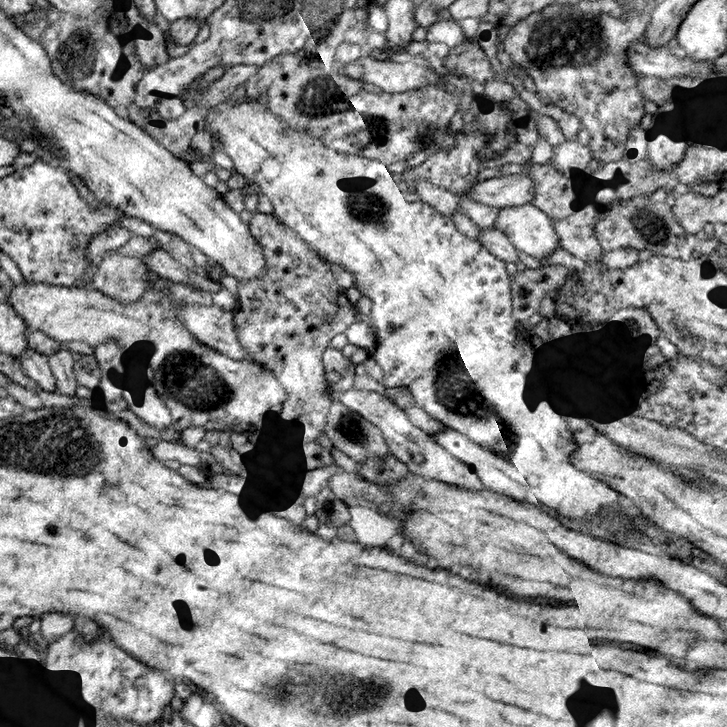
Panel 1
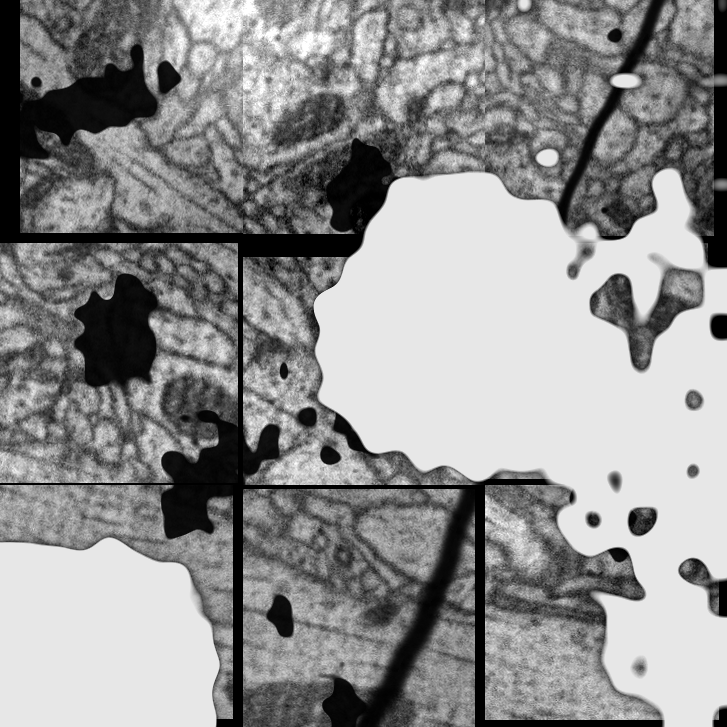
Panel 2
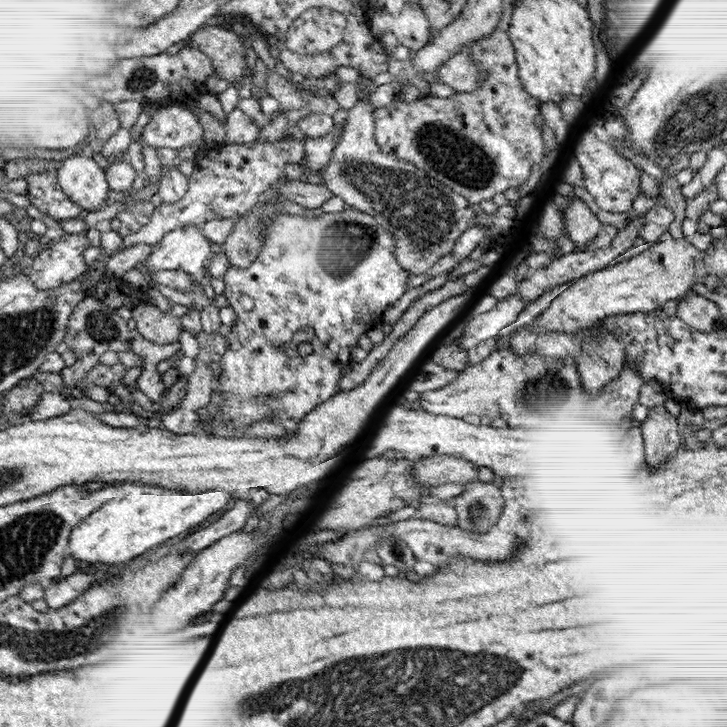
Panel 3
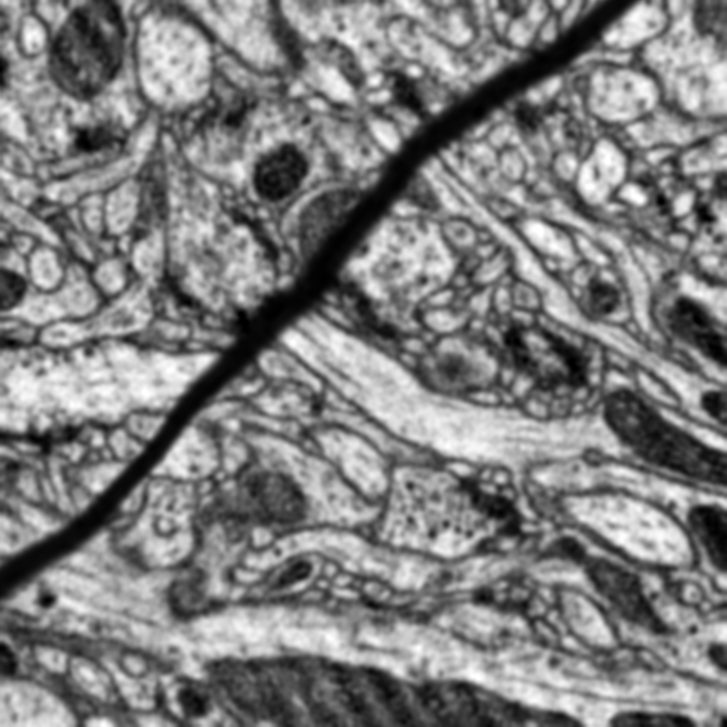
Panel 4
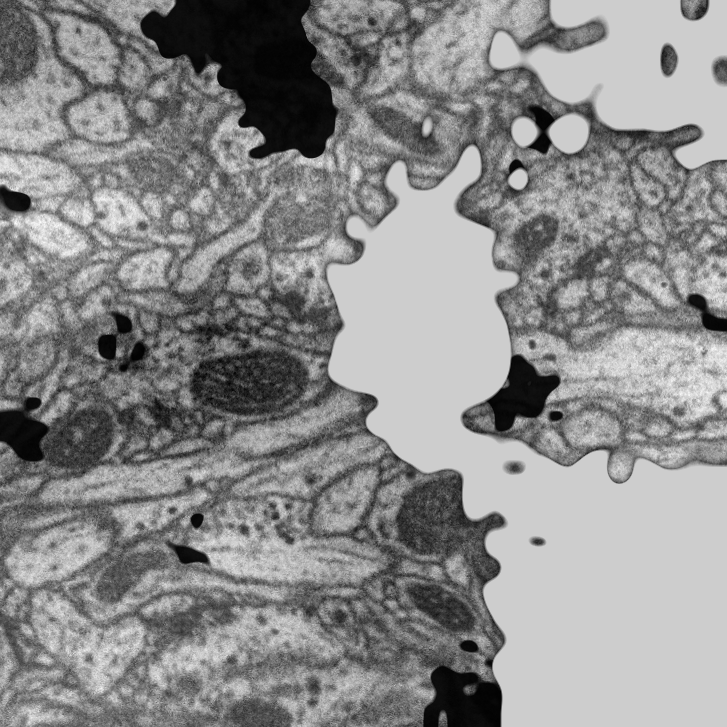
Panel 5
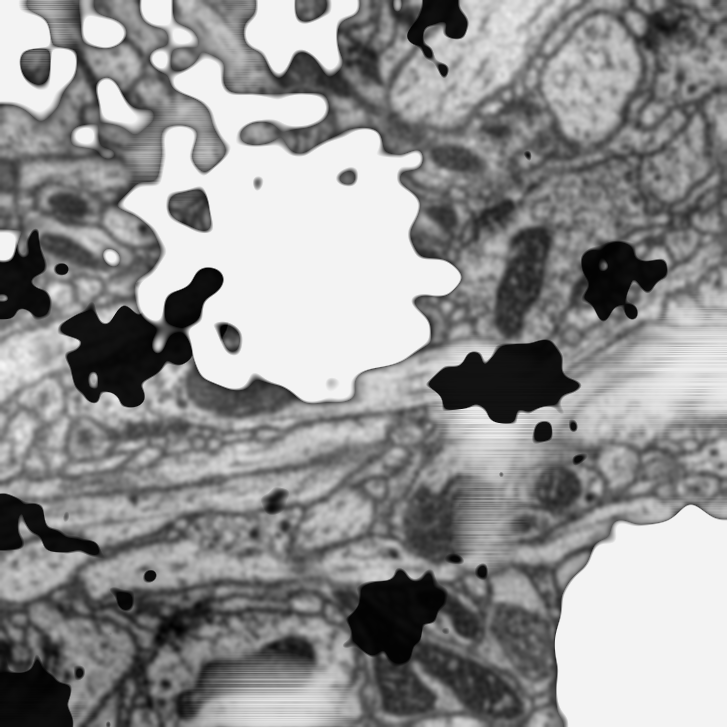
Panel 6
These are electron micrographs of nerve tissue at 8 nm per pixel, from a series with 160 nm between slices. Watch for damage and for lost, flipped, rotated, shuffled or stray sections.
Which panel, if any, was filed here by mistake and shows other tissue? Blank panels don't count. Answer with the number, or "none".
none

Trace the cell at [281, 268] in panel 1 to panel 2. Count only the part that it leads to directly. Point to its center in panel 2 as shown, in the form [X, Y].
[293, 380]

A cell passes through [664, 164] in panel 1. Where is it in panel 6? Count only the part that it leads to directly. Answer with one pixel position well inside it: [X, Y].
[135, 229]

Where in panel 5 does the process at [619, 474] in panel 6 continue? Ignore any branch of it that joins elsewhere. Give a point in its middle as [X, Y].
[592, 429]

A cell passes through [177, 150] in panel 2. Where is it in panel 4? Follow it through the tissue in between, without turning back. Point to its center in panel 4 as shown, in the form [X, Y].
[122, 204]

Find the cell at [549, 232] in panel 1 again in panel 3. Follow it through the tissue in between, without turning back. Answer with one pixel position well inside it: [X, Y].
[185, 249]

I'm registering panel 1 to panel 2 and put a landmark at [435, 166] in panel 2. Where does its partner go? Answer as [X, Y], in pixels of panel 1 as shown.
[437, 192]

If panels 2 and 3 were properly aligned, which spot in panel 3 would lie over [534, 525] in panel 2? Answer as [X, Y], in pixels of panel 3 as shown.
[199, 545]

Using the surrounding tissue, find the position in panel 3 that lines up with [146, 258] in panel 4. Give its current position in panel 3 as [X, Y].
[562, 229]

